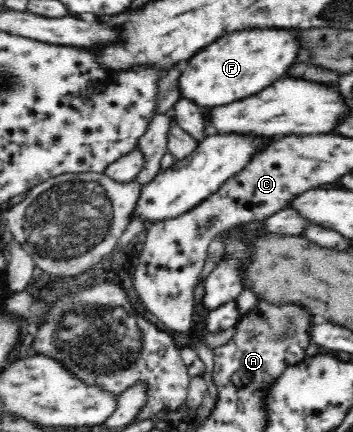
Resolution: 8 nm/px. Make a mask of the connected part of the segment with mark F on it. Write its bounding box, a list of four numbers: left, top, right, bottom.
[179,30,299,107]

